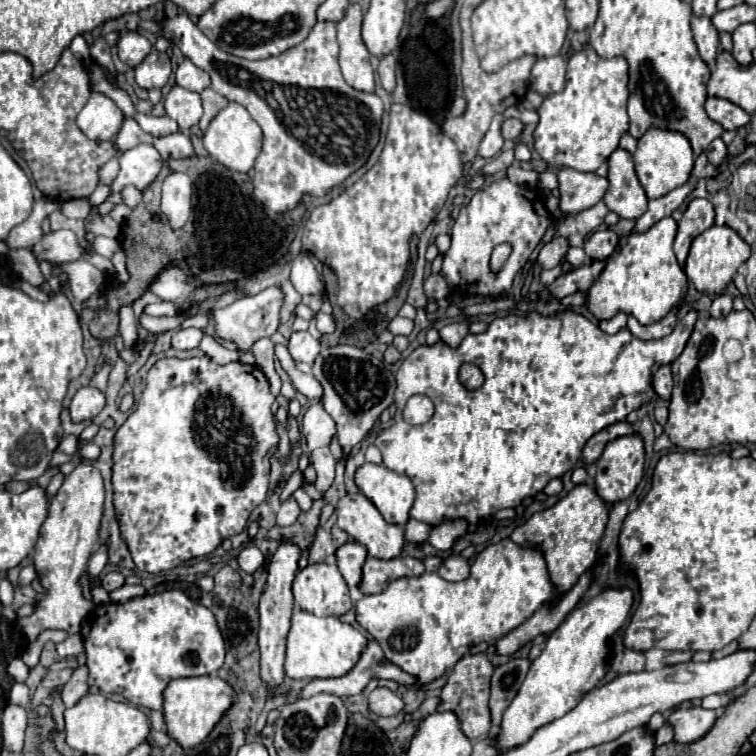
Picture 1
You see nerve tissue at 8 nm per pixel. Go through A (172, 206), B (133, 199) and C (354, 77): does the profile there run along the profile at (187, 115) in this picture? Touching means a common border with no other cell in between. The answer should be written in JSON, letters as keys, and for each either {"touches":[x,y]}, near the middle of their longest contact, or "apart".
{"A":"apart","B":"apart","C":"apart"}

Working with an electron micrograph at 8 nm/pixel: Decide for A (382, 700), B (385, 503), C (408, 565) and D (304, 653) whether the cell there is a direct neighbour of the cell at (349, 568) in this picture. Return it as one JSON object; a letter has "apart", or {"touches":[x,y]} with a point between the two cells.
{"A":"apart","B":"apart","C":{"touches":[361,571]},"D":"apart"}

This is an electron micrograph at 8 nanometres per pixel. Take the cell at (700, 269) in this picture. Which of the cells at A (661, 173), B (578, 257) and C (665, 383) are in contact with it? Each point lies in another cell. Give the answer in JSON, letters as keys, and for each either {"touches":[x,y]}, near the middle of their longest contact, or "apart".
{"A":"apart","B":"apart","C":"apart"}

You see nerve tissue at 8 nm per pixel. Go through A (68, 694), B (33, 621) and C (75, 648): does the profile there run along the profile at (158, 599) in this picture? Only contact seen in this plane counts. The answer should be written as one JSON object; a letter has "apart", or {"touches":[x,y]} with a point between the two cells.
{"A":{"touches":[87,677]},"B":{"touches":[84,619]},"C":{"touches":[83,641]}}

